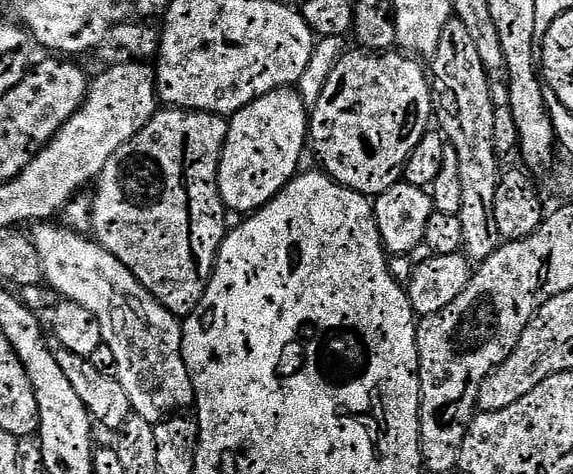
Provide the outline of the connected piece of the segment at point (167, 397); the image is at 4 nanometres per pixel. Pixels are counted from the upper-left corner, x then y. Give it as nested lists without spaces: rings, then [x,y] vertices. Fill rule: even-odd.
[[[38,221],[31,226],[29,235],[38,257],[42,260],[44,280],[47,286],[58,291],[61,298],[74,300],[76,304],[90,309],[98,318],[104,343],[108,344],[115,359],[114,376],[128,396],[133,414],[150,421],[153,425],[171,413],[180,413],[191,408],[196,402],[196,394],[190,381],[190,373],[184,364],[182,353],[182,323],[177,316],[157,301],[137,278],[118,261],[105,247],[89,236],[82,236],[70,229],[56,225],[54,221]]]

